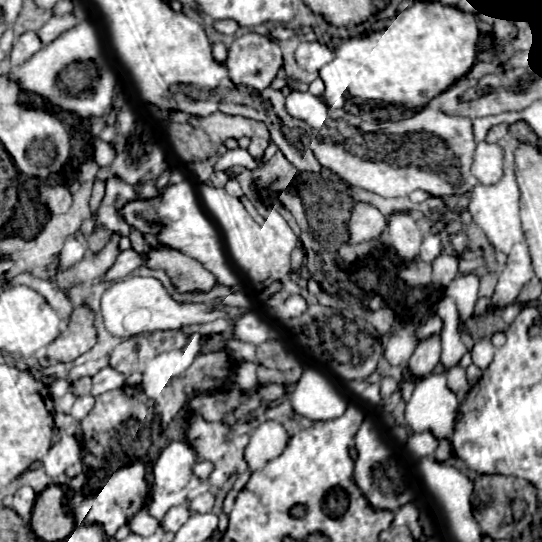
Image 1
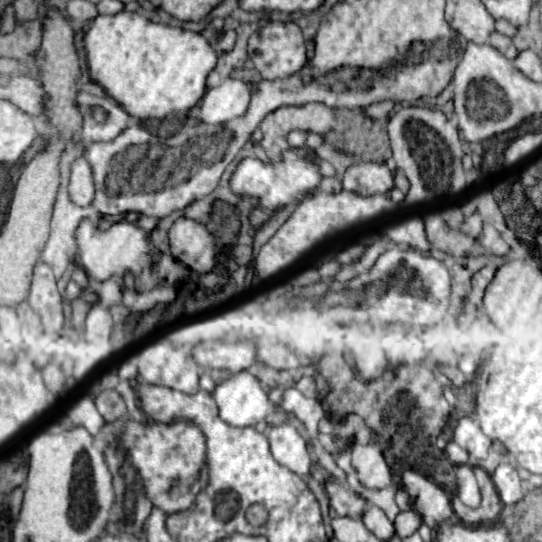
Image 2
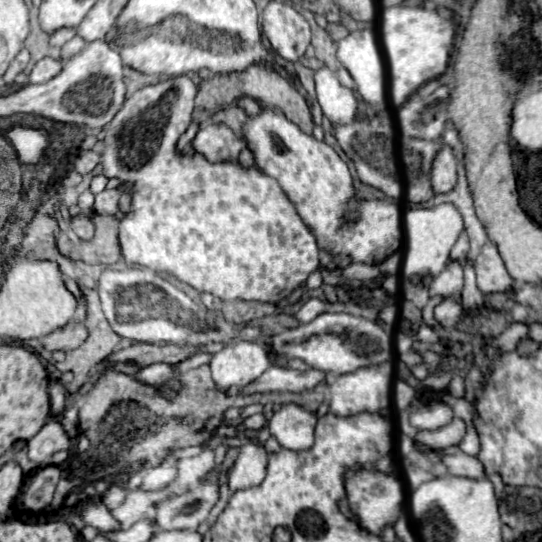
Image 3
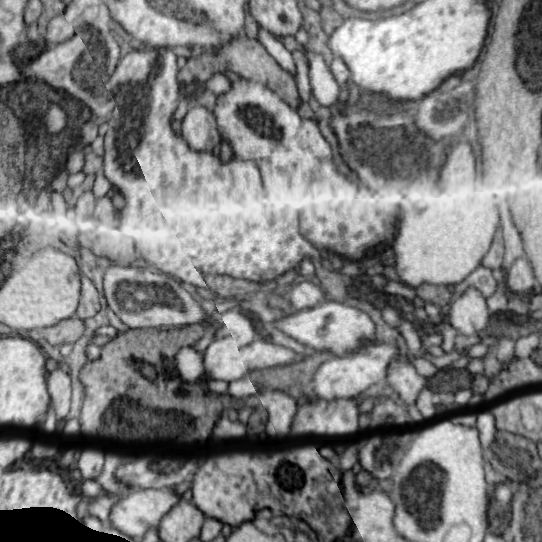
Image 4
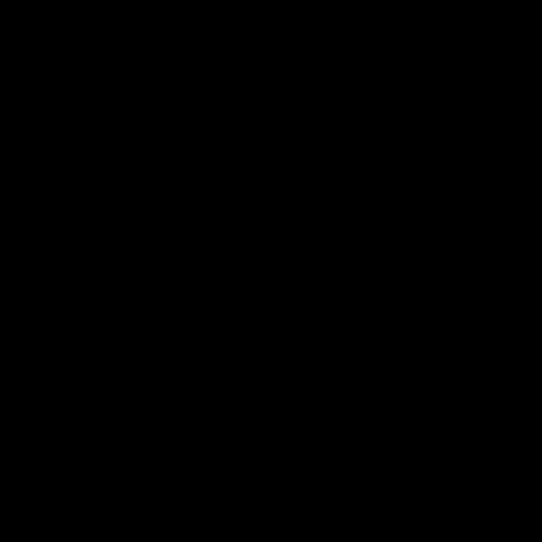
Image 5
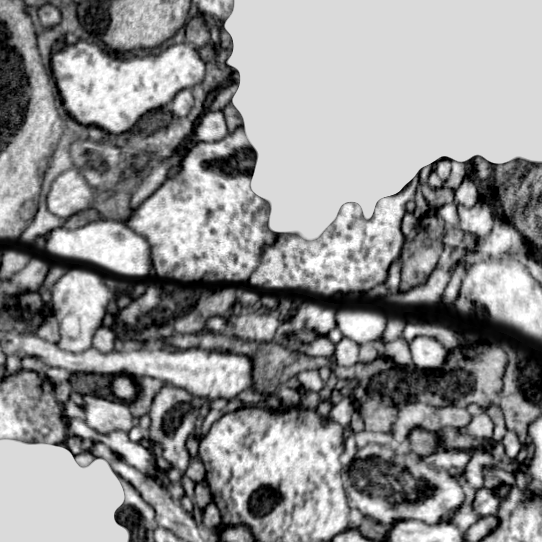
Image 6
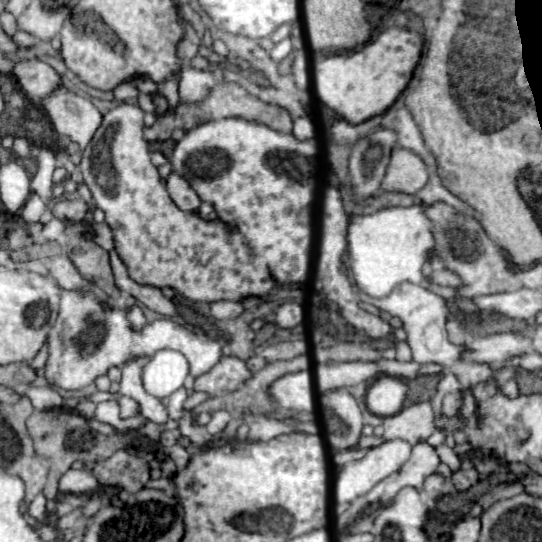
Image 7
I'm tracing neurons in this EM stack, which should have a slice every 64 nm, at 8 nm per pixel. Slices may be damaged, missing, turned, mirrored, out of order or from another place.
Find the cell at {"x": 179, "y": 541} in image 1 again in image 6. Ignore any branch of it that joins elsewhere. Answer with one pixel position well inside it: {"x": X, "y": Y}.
{"x": 409, "y": 537}

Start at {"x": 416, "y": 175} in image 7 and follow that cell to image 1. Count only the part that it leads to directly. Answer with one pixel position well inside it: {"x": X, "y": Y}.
{"x": 487, "y": 168}

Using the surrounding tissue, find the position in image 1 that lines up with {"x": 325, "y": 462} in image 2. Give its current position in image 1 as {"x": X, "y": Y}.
{"x": 223, "y": 460}

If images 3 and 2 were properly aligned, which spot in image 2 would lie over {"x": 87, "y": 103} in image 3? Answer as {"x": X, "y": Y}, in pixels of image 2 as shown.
{"x": 484, "y": 112}

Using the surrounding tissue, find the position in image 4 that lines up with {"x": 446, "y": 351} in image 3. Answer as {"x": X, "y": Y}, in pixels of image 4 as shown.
{"x": 463, "y": 347}

